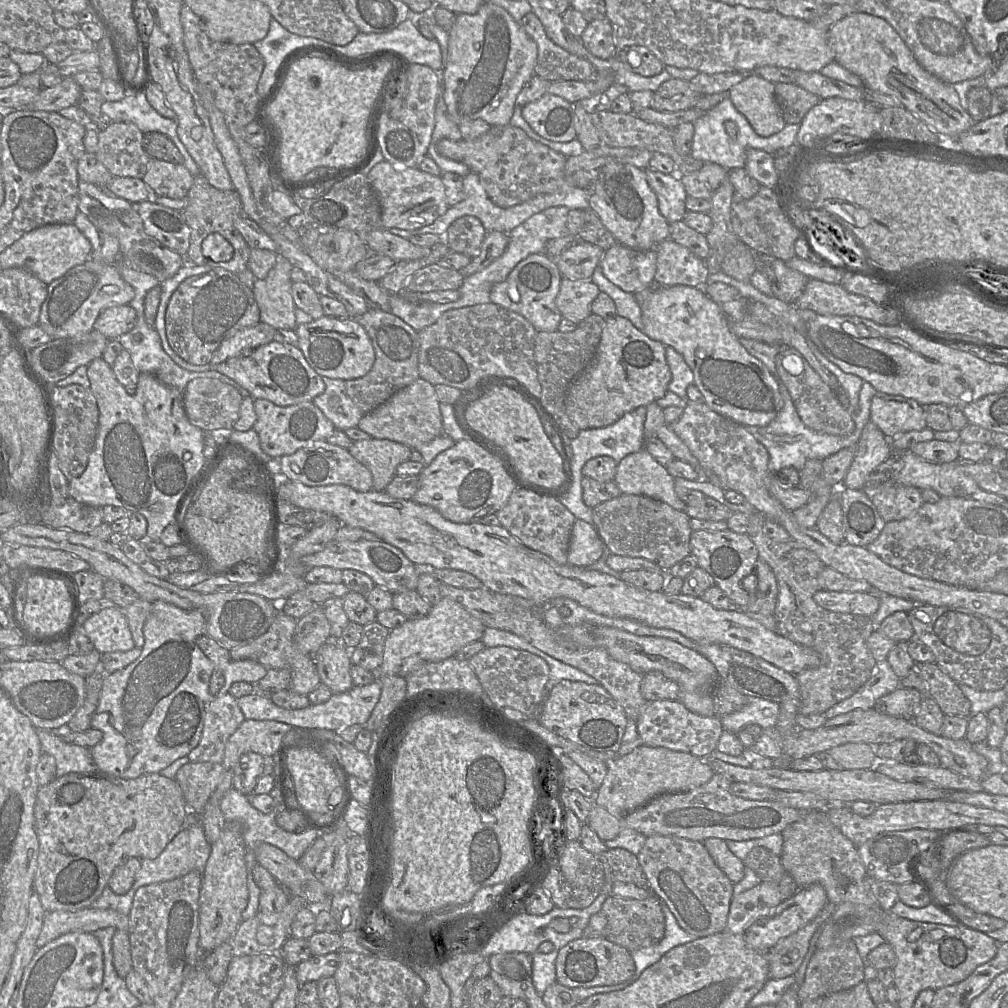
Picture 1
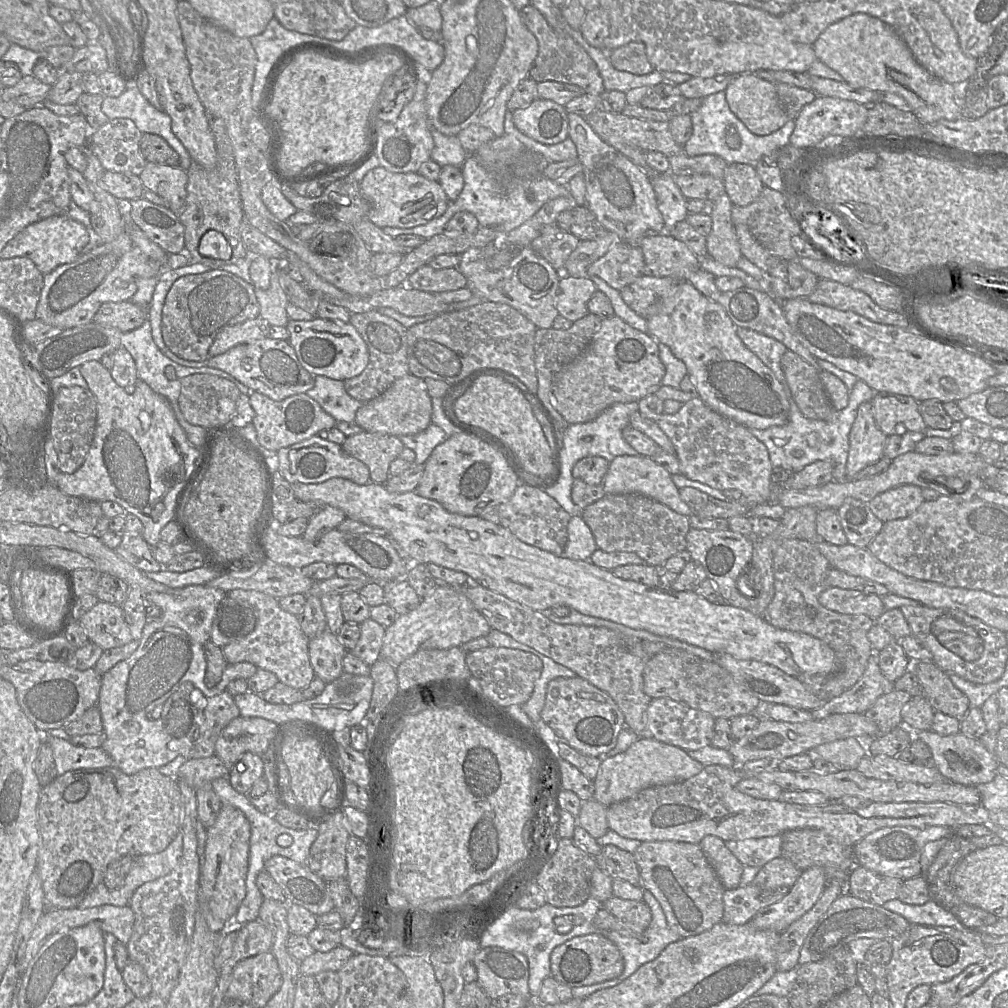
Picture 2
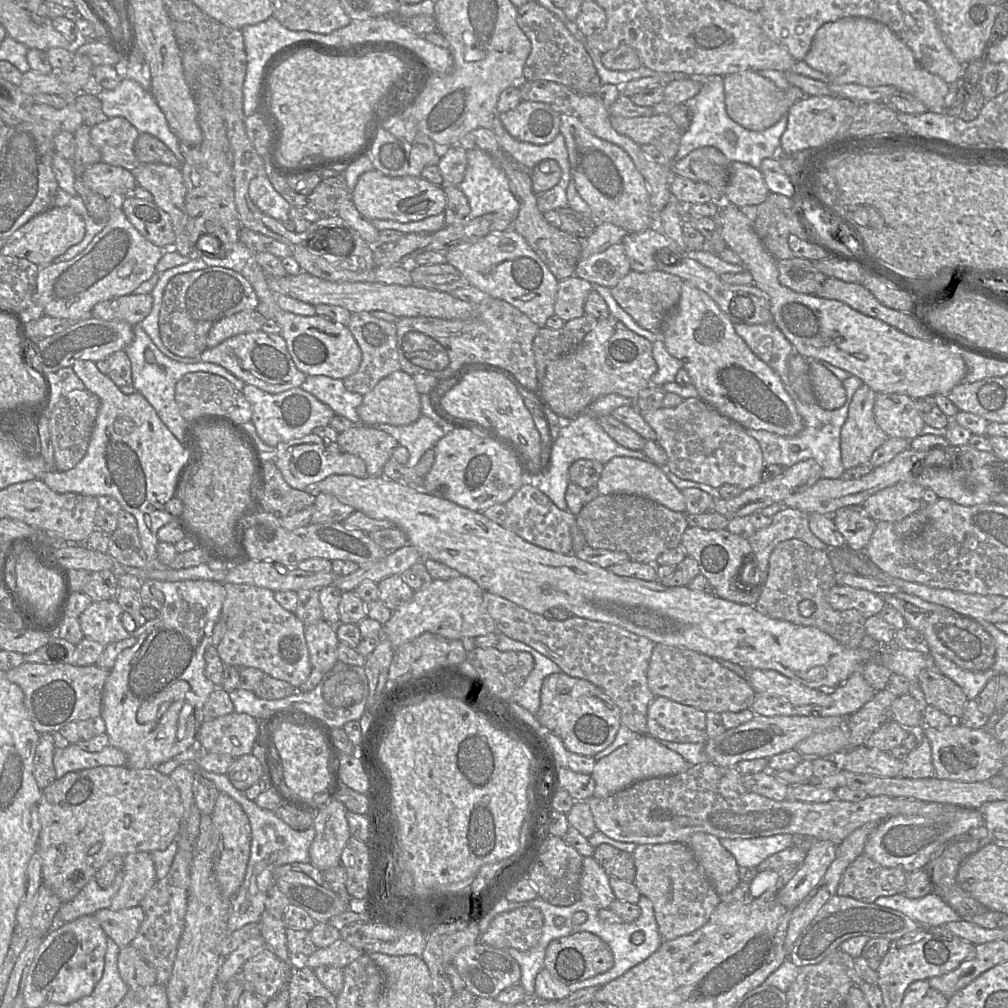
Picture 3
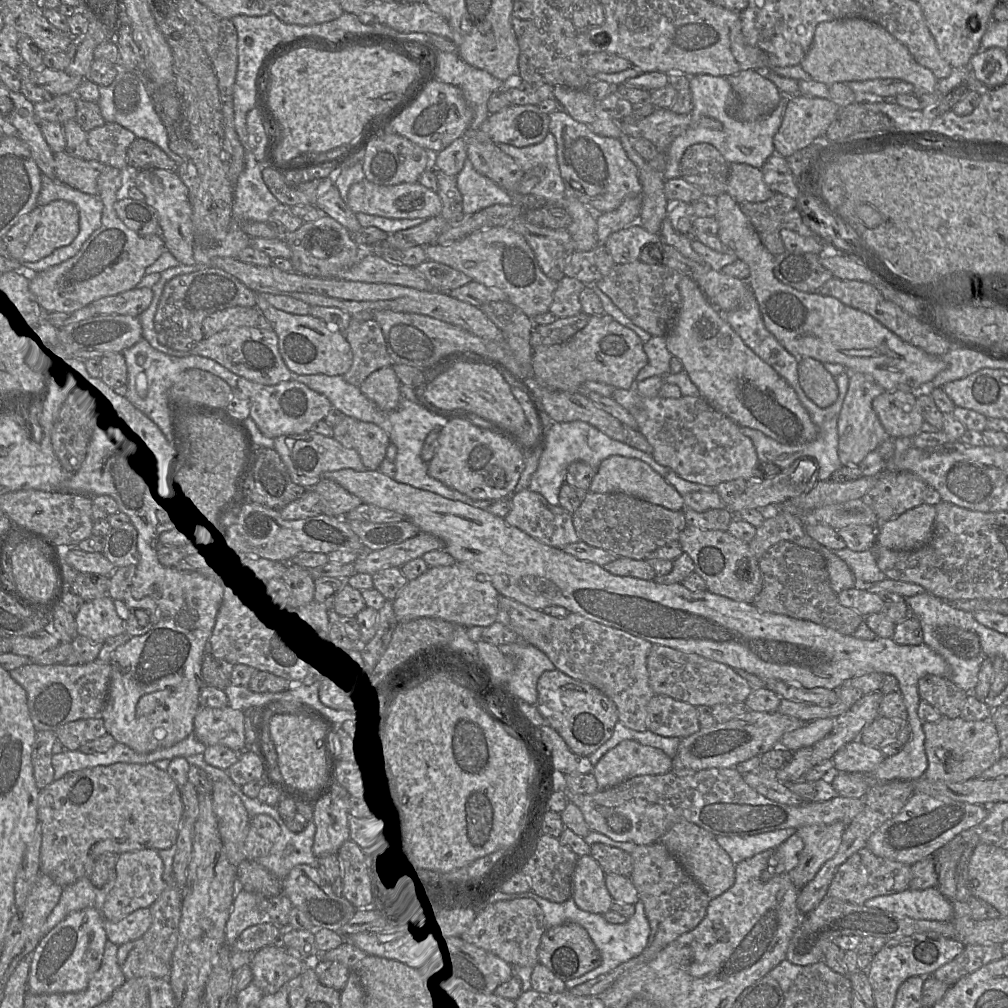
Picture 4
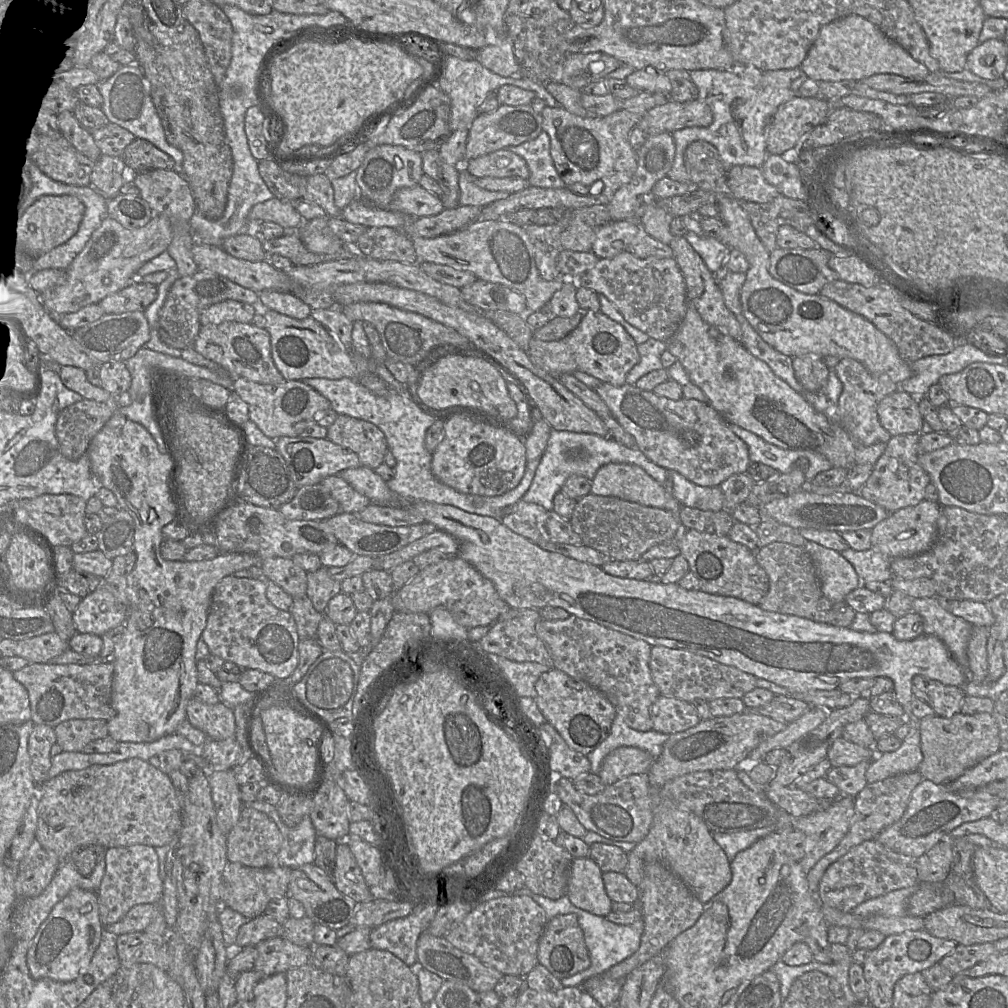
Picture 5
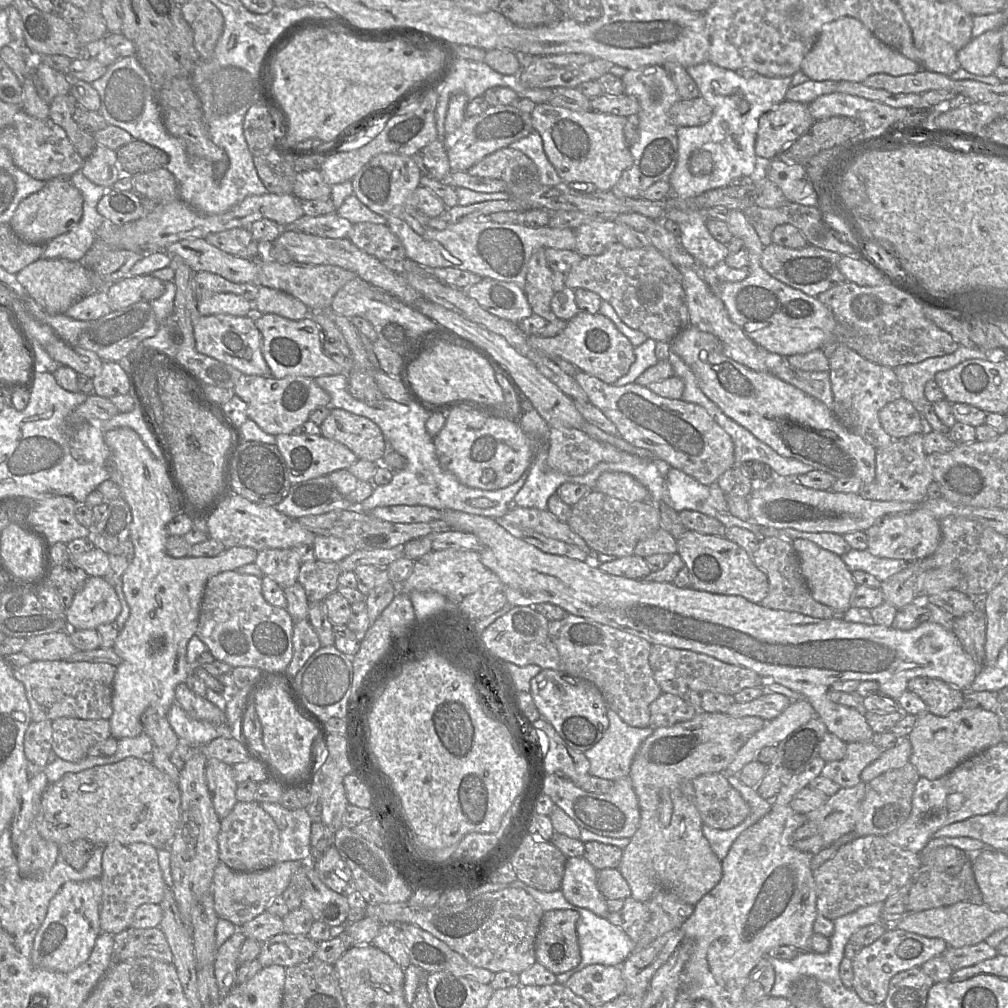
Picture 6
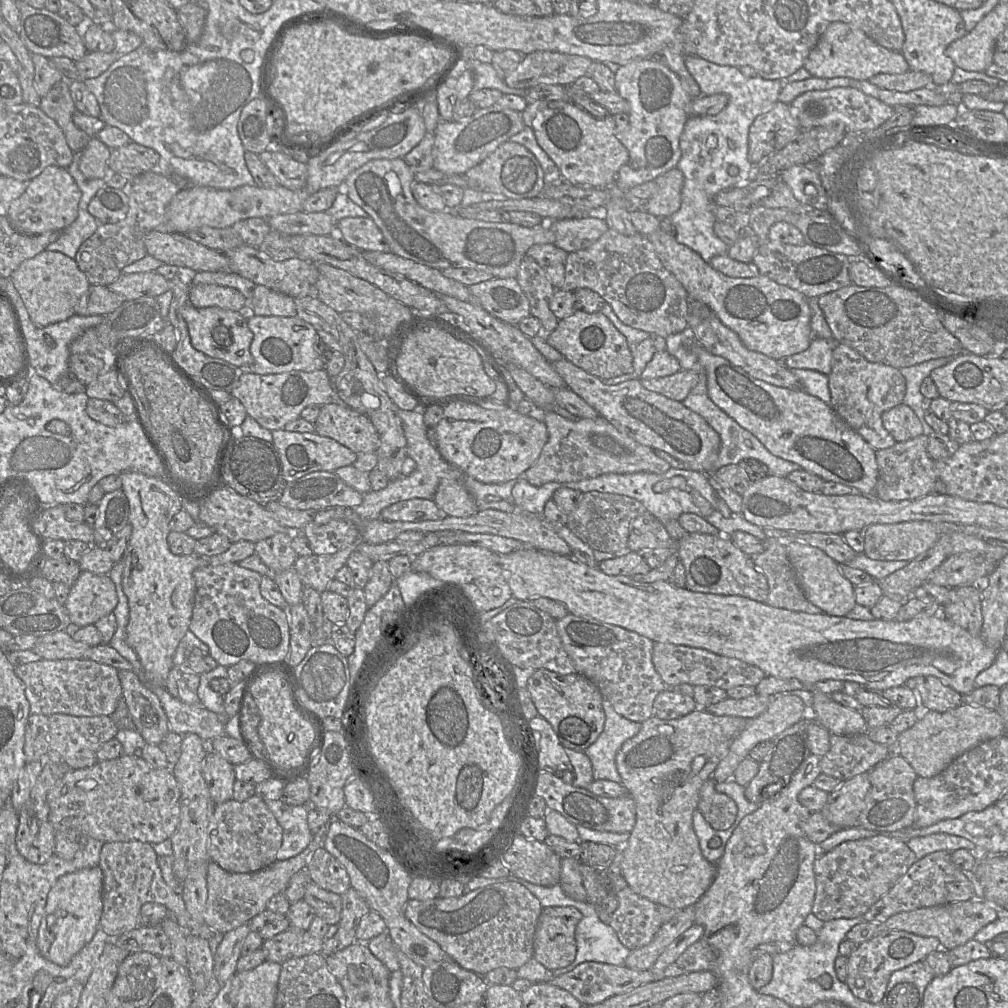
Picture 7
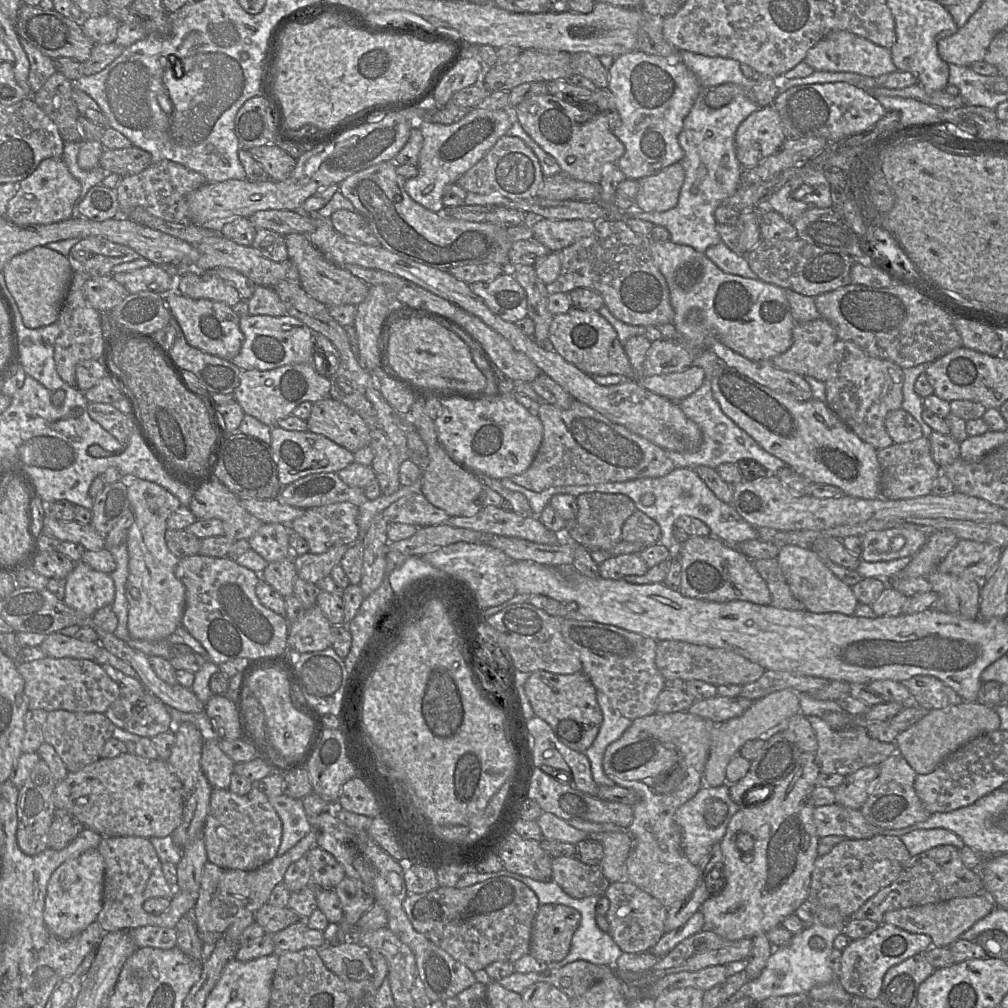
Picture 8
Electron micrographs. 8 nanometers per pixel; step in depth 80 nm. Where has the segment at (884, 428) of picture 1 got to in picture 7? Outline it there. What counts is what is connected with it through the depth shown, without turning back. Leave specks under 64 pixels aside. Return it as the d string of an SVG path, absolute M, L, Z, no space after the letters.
M903 403L886 410L882 414L882 424L897 443L923 435L917 415Z

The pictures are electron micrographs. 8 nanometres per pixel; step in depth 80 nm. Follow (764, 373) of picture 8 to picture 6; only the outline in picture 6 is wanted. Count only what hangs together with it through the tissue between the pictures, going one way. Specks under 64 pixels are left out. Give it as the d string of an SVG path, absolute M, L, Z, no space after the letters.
M679 266L677 268L683 277L689 312L689 324L697 327L701 331L716 336L723 345L724 354L734 361L757 372L768 372L764 355L762 355L763 348L753 342L744 331L730 319L722 300L715 295L706 282L703 281L692 268L685 266Z

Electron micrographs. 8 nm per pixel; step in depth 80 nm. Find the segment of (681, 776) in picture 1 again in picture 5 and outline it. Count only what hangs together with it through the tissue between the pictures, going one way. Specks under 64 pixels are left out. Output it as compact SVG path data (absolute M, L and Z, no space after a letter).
M622 746L604 758L598 776L608 786L633 774L647 774L654 760L649 752L636 747Z

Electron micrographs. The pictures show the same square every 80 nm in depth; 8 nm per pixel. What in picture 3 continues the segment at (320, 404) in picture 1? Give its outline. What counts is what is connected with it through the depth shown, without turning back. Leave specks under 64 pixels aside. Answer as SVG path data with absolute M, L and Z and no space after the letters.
M309 375L301 387L328 405L336 415L346 417L355 425L365 425L357 414L357 408L362 403L363 396L347 390L342 379Z

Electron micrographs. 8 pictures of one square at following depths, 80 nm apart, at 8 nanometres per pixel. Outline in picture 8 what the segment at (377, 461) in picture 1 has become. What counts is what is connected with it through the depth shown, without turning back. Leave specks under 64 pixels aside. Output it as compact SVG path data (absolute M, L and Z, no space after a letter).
M331 397L313 403L308 431L323 435L354 453L370 445L370 431L359 414Z

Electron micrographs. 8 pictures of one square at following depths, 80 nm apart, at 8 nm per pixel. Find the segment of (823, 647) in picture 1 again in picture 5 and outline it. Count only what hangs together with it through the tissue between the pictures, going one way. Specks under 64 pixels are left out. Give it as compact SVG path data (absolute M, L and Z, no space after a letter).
M772 542L757 548L755 559L769 578L769 590L758 604L760 608L839 627L849 627L852 624L856 611L845 601L833 602L823 595L814 563L804 547Z

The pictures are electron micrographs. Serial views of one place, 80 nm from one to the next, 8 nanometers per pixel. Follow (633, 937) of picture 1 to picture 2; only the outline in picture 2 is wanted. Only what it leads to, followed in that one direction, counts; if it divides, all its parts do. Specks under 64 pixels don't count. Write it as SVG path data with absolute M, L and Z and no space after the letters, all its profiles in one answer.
M613 896L603 903L603 908L615 917L615 930L623 936L640 937L652 920L651 909L644 901Z

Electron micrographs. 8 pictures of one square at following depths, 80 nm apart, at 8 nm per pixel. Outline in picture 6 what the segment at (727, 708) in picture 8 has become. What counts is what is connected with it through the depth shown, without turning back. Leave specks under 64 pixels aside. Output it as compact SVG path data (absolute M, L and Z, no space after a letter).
M766 692L760 697L745 703L735 702L726 710L733 717L757 716L766 721L780 715L792 702L782 694Z

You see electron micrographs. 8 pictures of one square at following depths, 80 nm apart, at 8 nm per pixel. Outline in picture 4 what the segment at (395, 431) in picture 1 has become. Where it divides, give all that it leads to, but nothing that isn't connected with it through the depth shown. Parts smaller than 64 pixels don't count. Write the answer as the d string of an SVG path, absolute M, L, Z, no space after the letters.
M392 366L374 371L365 379L360 389L369 400L385 412L397 409L403 398L401 383Z

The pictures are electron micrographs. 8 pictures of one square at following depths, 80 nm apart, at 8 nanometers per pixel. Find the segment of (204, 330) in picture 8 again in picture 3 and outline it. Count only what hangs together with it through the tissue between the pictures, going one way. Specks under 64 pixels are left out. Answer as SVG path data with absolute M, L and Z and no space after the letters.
M263 330L230 337L214 348L205 349L200 360L220 365L245 383L270 394L301 387L307 377L296 367L281 334L266 333Z

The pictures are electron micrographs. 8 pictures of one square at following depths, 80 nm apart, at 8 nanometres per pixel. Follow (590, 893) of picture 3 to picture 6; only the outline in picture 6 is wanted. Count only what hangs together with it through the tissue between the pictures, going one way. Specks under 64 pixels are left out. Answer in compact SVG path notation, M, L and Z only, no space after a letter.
M584 857L567 858L561 891L569 903L608 918L607 899L598 886L598 870Z

